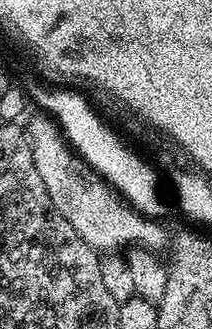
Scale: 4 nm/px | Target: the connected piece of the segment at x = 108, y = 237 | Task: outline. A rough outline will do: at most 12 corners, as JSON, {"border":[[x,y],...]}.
{"border":[[42,113],[36,173],[60,217],[99,253],[165,248],[168,231],[123,196]]}

